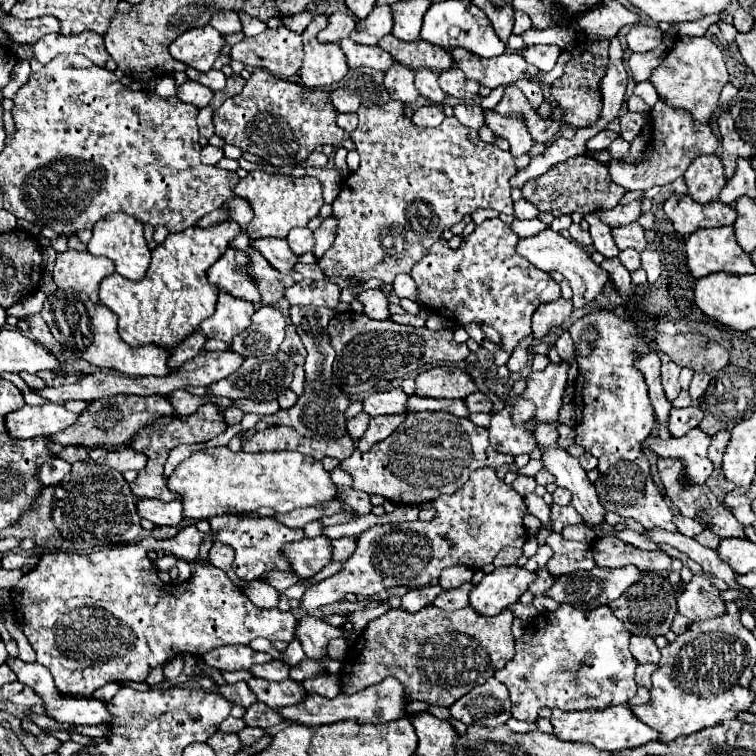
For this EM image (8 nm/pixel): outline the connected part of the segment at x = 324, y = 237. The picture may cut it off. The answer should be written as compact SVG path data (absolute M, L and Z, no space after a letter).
M328 217L328 219L324 219L322 225L314 231L314 241L316 241L316 243L314 243L312 253L314 253L316 259L320 259L320 257L330 249L330 245L334 243L336 225L338 225L338 221L336 221L334 217Z

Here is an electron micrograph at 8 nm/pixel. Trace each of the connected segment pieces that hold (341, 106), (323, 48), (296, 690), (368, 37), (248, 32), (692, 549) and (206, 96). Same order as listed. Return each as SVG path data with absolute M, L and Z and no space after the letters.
M334 89L332 103L334 103L336 111L340 111L340 113L356 113L360 107L358 97L350 89Z
M318 15L302 33L304 39L304 63L300 69L302 85L310 89L322 89L342 81L348 73L344 51L336 43L318 43L316 35L328 25L326 15Z
M252 677L248 681L248 687L252 689L252 693L256 695L256 699L260 703L266 703L272 709L284 707L284 705L296 705L306 695L304 687L300 683L296 683L296 681L292 681L292 679L274 683L274 681L266 681L266 679Z
M388 5L374 7L366 19L356 21L356 27L350 33L350 39L362 45L376 45L384 35L392 31L392 23L394 23L392 11Z
M238 11L238 17L242 23L242 33L246 37L254 37L266 29L264 21L258 21L258 17L248 17L248 13L244 13L244 11Z
M648 529L646 537L654 543L666 543L666 545L676 547L678 551L688 555L692 561L696 561L706 573L724 579L730 589L742 589L736 583L736 573L732 569L728 569L728 565L718 557L718 553L714 549L708 549L708 547L696 543L694 539L684 537L682 533L668 533L666 529Z
M186 81L184 85L178 87L178 95L176 95L182 103L190 103L190 105L196 105L198 109L206 107L212 99L212 91L196 81Z

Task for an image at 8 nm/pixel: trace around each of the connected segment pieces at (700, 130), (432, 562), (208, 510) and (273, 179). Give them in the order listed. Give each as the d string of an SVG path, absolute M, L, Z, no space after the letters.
M664 101L656 103L656 107L650 111L650 117L652 117L652 141L644 149L644 159L640 163L616 163L616 161L606 163L612 183L624 187L626 191L644 191L654 185L668 185L684 175L692 159L700 155L716 155L718 149L718 137L714 135L710 125L692 121L688 113L670 109Z
M478 469L456 493L438 497L434 507L436 517L430 523L382 523L356 535L356 553L344 561L336 575L306 589L302 609L314 613L322 605L340 601L346 593L372 597L398 585L424 587L430 585L432 579L438 579L446 567L468 565L470 569L482 569L492 563L502 547L522 547L526 543L522 523L526 513L524 499L510 485L500 481L494 469Z
M212 447L204 451L194 451L186 457L168 477L168 489L180 495L184 505L184 517L188 519L210 519L224 513L252 513L260 507L272 507L278 513L288 513L298 507L310 507L314 503L334 499L336 485L330 479L330 473L322 467L320 461L302 455L298 451L276 451L276 453L244 453L230 451L228 447Z
M264 171L248 173L238 181L234 189L236 197L242 197L250 203L254 211L254 219L246 227L250 239L256 237L280 237L284 239L290 229L306 227L312 217L320 213L322 201L322 185L314 177L288 177L288 175L268 175Z

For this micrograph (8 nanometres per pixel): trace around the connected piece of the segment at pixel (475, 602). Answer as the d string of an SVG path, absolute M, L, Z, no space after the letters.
M516 565L496 567L478 585L474 585L472 593L468 595L468 605L484 617L498 615L502 609L516 603L534 579L536 573Z

